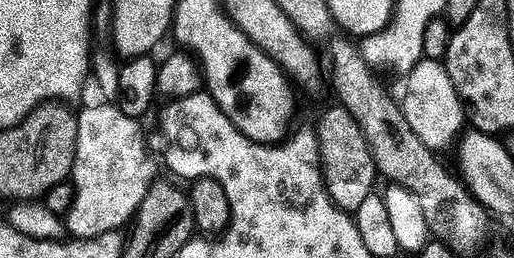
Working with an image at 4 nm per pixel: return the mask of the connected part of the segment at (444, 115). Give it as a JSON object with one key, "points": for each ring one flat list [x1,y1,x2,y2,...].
{"points":[[424,58,410,72,405,83,407,89,401,106,409,127,427,148,436,153,443,153,443,150,458,142,467,125,463,102,460,101,452,78,449,77,446,64]]}

